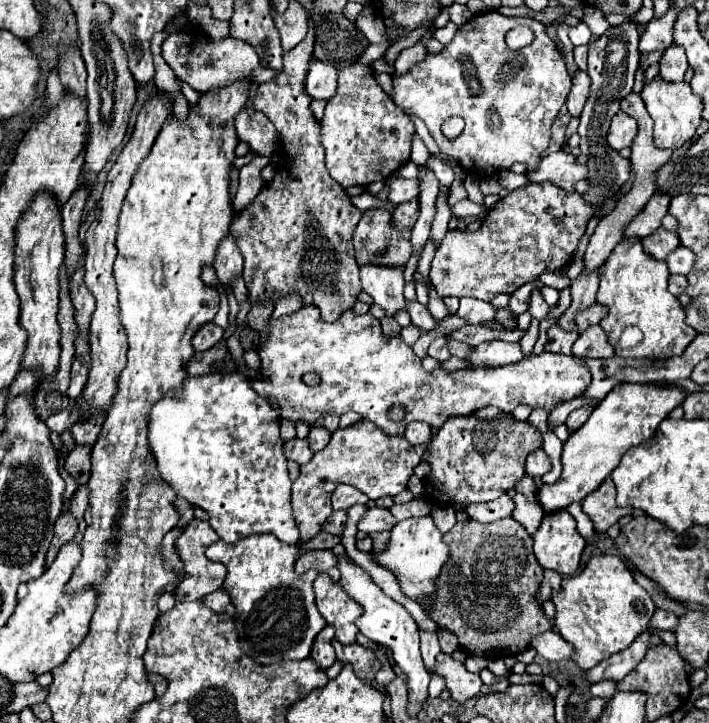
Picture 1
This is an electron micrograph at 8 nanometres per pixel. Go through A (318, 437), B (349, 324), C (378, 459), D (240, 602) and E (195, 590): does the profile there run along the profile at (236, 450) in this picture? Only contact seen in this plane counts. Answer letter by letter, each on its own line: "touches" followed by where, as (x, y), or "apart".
A: apart
B: touches (257, 391)
C: touches (292, 514)
D: touches (257, 533)
E: touches (214, 530)

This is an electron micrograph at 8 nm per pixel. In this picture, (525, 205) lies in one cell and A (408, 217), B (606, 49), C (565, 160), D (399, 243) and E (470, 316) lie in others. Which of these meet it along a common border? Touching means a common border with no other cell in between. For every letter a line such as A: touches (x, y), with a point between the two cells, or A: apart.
A: apart
B: touches (589, 202)
C: touches (554, 185)
D: apart
E: touches (474, 297)

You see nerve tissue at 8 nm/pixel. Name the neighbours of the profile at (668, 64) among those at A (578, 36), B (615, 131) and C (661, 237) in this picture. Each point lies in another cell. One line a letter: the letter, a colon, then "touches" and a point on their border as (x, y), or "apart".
A: apart
B: apart
C: apart

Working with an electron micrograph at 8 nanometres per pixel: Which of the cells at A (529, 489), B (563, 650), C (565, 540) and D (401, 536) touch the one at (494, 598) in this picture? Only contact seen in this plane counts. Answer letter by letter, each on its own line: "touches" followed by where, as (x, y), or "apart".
A: touches (522, 525)
B: touches (538, 634)
C: touches (533, 553)
D: touches (441, 567)

